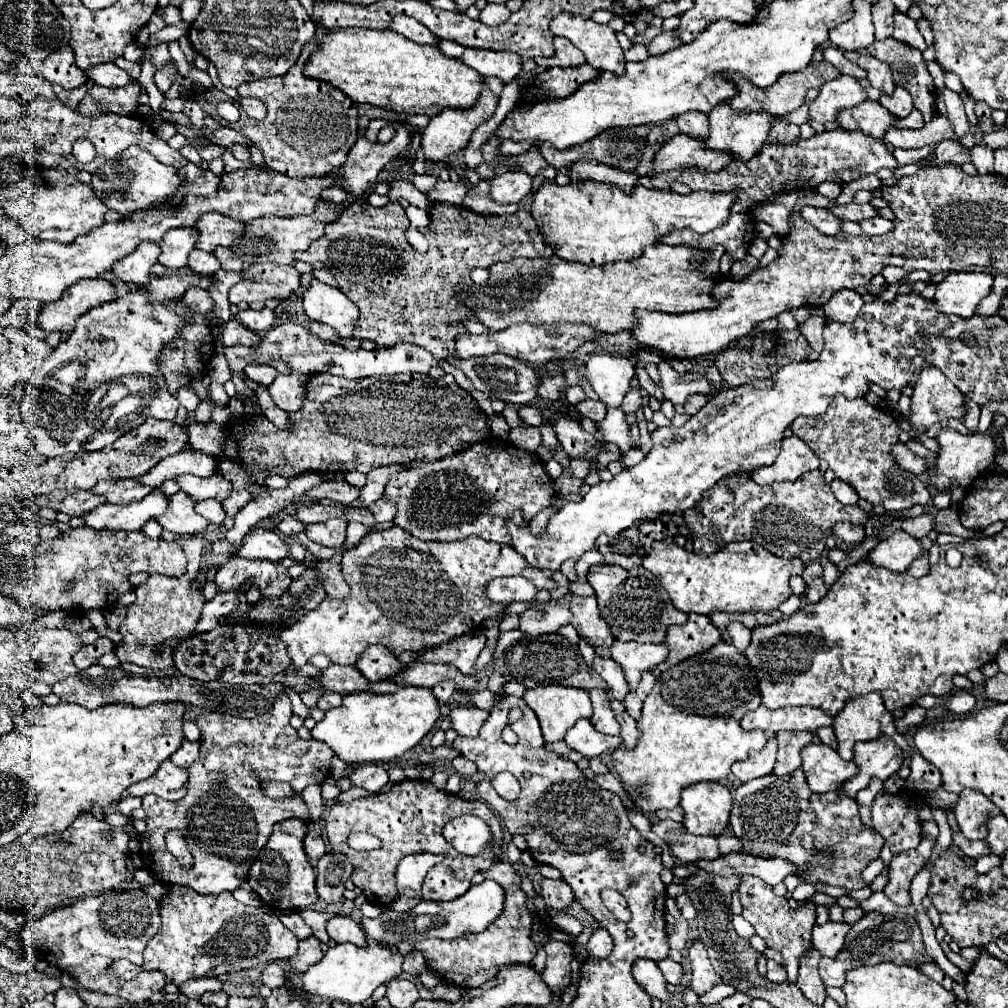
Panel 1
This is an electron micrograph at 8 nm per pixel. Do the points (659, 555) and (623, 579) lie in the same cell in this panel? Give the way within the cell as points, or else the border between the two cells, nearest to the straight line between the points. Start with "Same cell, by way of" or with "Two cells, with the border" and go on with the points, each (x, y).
Two cells, with the border (642, 565), (658, 578), (662, 588), (668, 593), (672, 604), (678, 610), (688, 614)

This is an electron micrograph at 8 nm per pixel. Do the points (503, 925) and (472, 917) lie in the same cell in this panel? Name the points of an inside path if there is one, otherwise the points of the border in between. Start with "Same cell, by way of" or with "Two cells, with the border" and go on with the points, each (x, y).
Two cells, with the border (414, 944), (420, 940), (431, 939), (453, 942), (458, 941), (465, 935), (483, 932), (500, 916), (505, 902), (504, 889), (497, 882), (486, 879)

